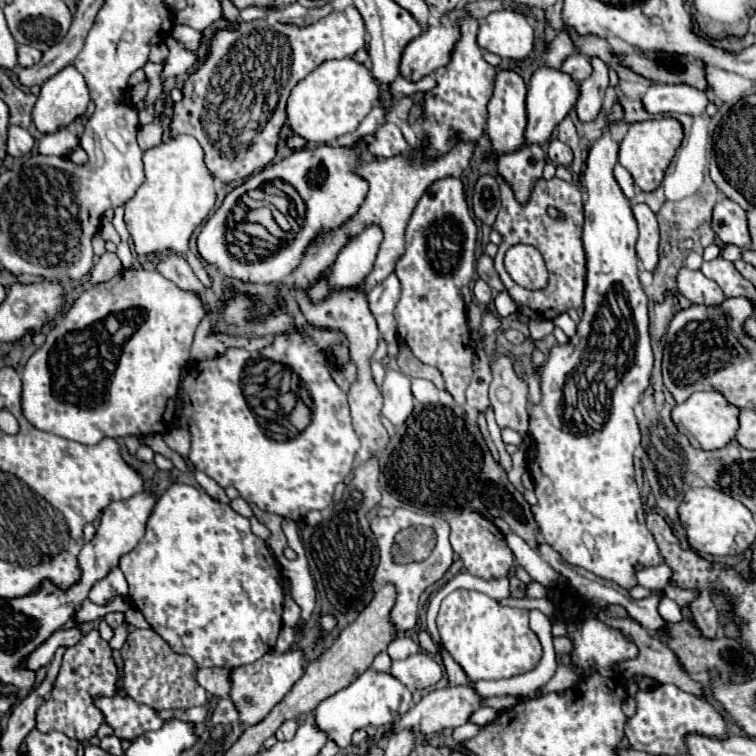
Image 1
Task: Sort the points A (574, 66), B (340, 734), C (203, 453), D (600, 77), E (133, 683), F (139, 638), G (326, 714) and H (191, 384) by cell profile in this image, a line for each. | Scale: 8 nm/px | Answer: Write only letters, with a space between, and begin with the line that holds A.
A
B G
C H
D
E F

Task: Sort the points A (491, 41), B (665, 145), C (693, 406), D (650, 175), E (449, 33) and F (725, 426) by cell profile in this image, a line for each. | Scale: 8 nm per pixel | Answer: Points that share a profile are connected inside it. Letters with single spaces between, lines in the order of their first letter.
A
B D
C F
E

